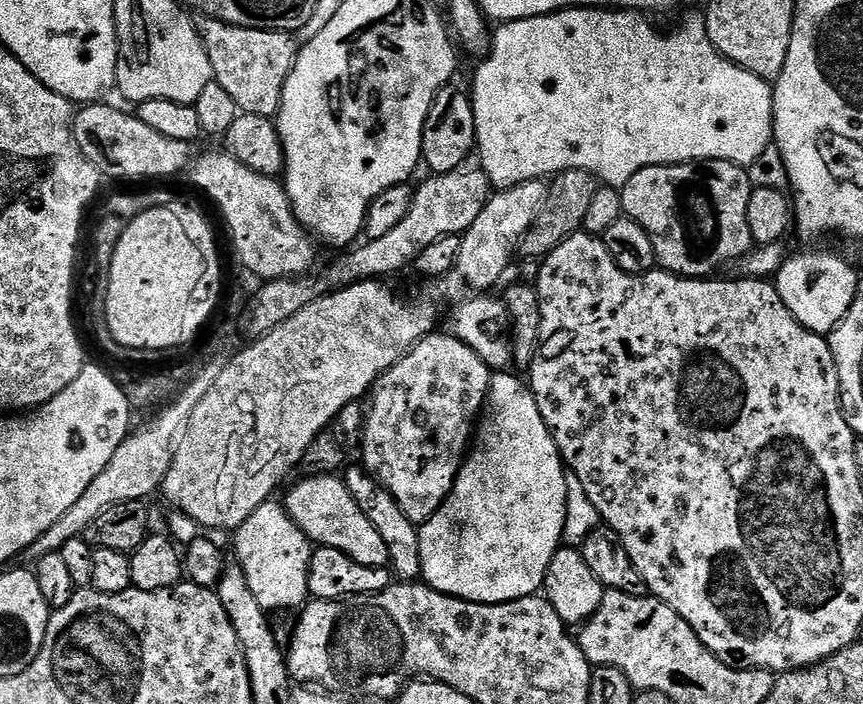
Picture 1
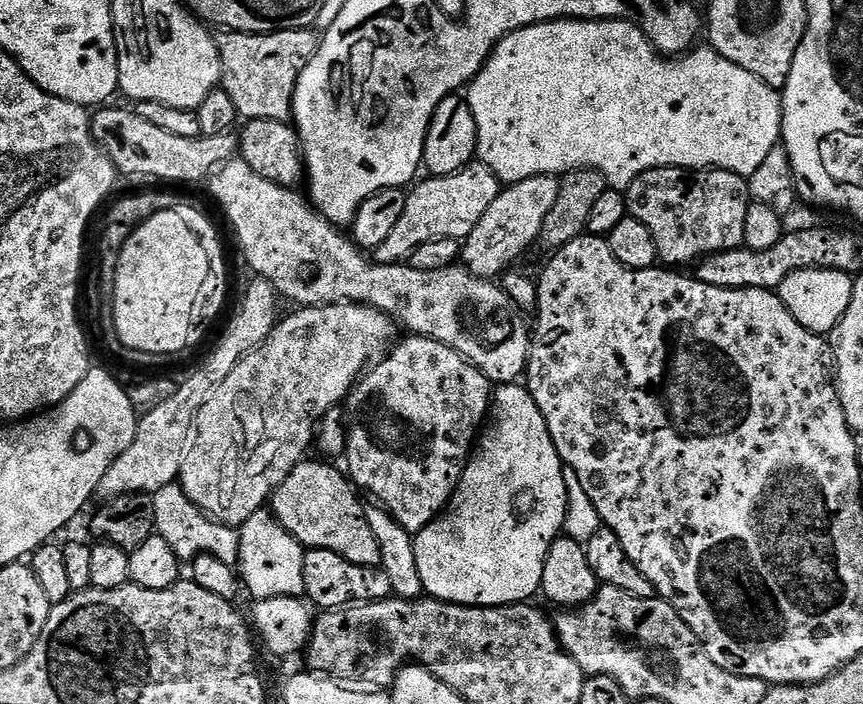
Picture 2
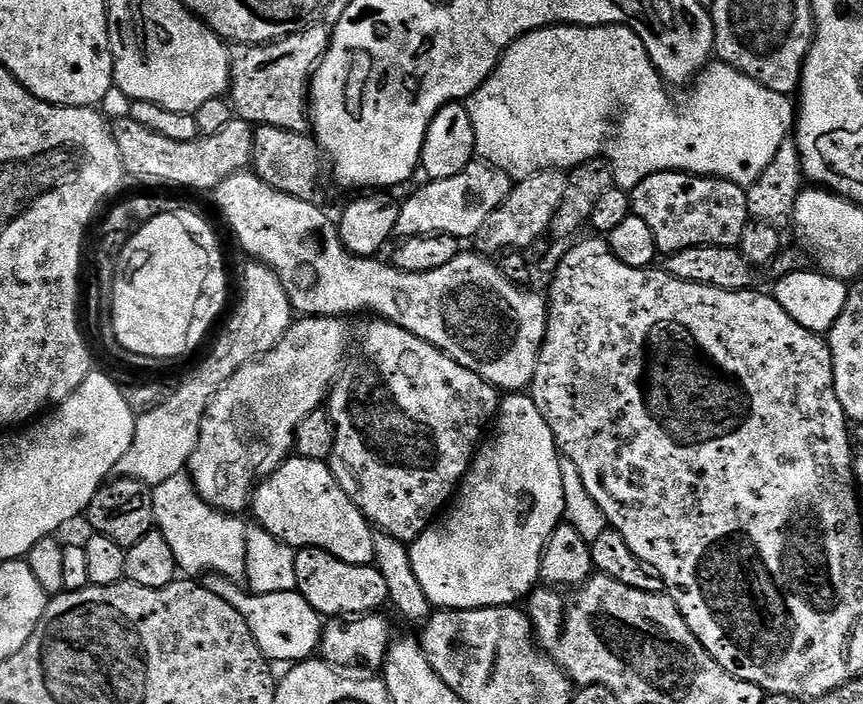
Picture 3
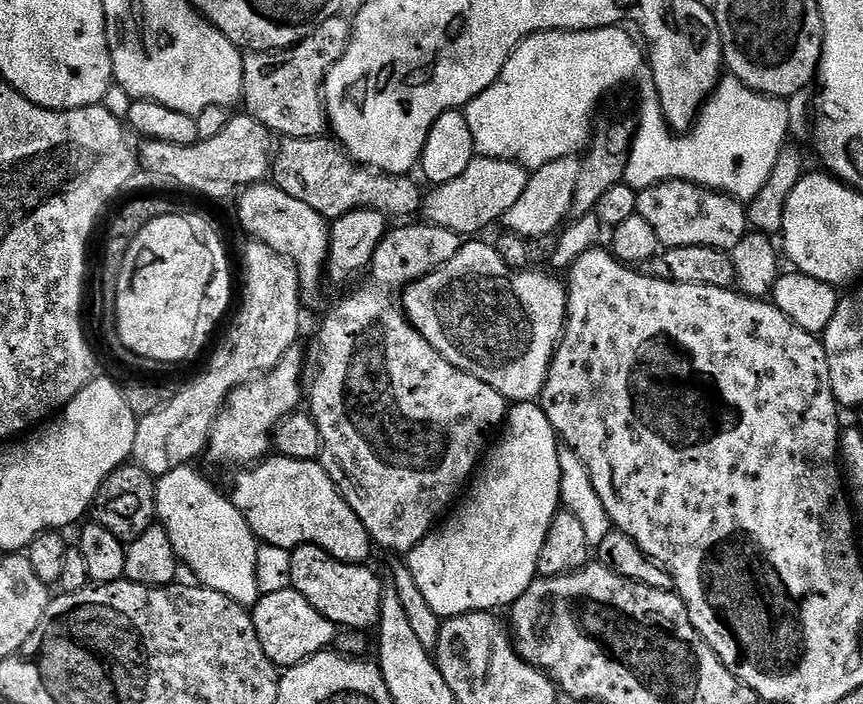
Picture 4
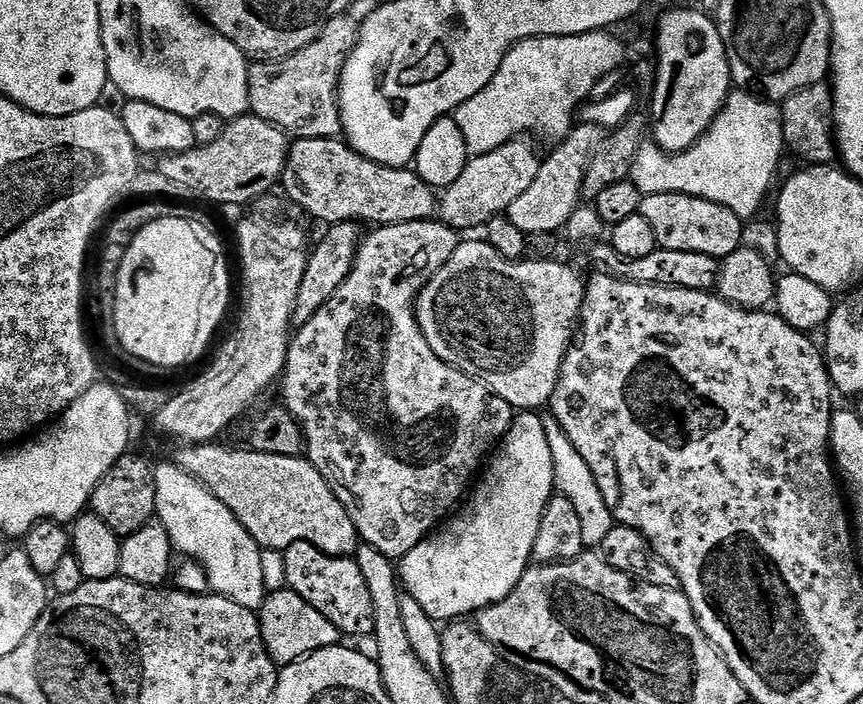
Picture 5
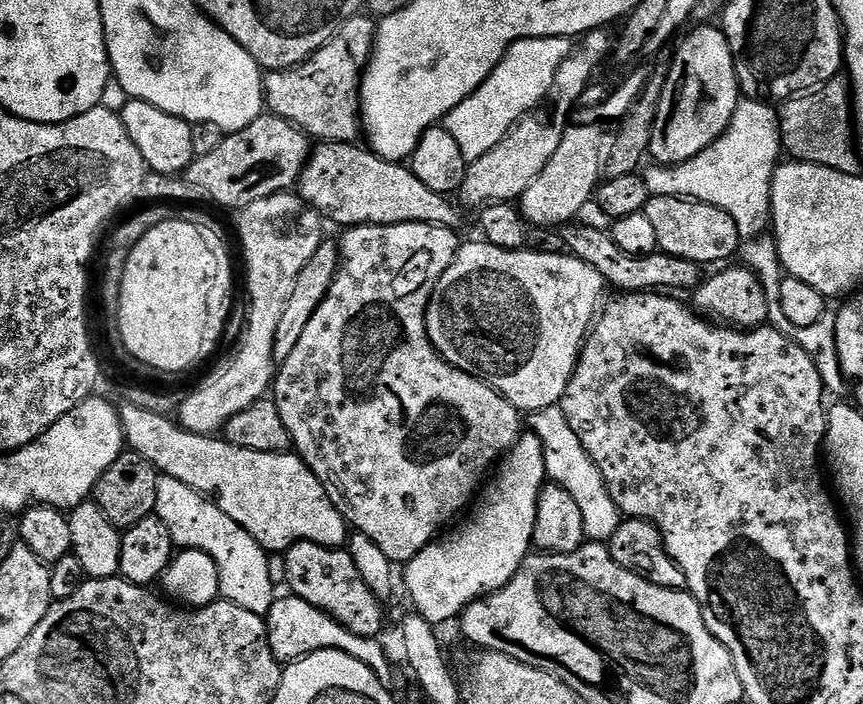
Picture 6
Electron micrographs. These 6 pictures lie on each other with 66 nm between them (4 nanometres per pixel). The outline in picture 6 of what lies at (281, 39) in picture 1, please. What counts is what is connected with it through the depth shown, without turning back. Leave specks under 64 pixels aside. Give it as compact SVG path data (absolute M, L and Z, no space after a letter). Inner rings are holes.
M368 14L351 16L336 31L332 41L322 46L297 68L268 72L264 76L264 102L271 115L290 122L305 136L330 144L350 144L362 136L360 81L372 46L376 42L377 21Z

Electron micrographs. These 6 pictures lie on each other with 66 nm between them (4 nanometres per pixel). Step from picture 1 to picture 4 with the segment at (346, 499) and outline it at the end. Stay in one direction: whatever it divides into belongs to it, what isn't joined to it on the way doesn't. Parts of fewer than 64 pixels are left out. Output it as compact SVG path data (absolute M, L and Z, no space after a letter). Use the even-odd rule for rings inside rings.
M272 454L255 466L237 472L240 473L237 474L236 481L232 484L230 498L234 502L234 506L238 506L238 510L242 510L242 518L246 518L257 541L289 550L301 548L303 544L313 544L326 550L326 554L347 564L364 564L367 556L374 552L374 545L366 526L362 526L358 514L354 514L354 510L350 510L346 498L342 498L338 486L332 481L330 474L326 474L326 470L319 462L295 460Z

